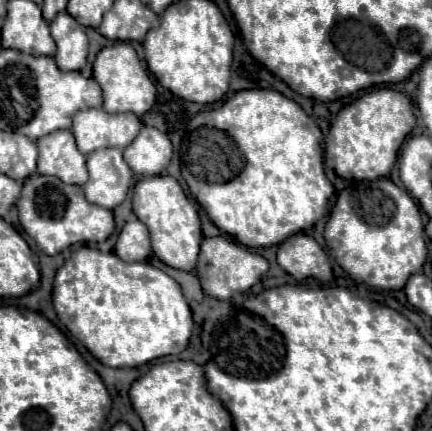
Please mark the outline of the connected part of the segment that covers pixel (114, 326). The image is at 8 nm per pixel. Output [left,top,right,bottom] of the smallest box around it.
[52,246,194,368]

